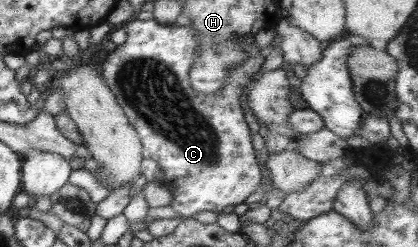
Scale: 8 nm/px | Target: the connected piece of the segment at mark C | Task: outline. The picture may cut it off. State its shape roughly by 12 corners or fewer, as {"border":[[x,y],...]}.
{"border":[[133,17],[100,77],[181,218],[258,188],[242,86],[188,82],[188,25]]}

